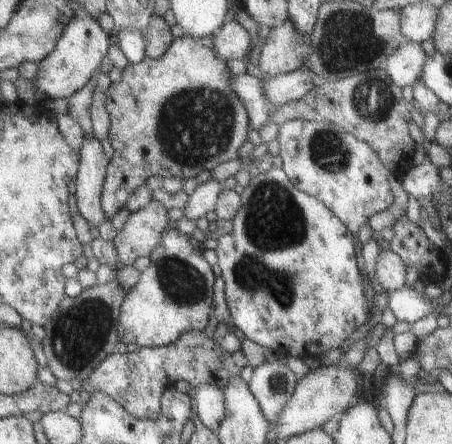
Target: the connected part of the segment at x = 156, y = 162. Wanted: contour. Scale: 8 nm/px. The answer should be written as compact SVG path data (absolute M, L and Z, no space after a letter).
M184 35L184 37L177 37L173 46L169 48L169 52L161 58L155 59L151 57L145 58L143 62L133 64L124 70L124 75L120 82L113 83L107 93L107 106L112 118L112 124L110 130L110 142L114 147L114 155L111 158L109 165L107 184L105 184L105 190L103 191L103 208L109 219L115 218L123 208L127 208L132 196L147 184L151 183L154 177L161 178L182 178L188 180L189 178L197 178L199 174L207 170L213 170L217 168L223 162L229 162L239 158L239 148L249 141L249 128L252 125L252 117L249 114L248 105L241 100L241 96L237 96L237 90L233 88L233 78L236 76L231 75L231 68L227 66L227 61L221 56L217 56L217 42L213 40L214 36L205 38L195 38L195 36Z

